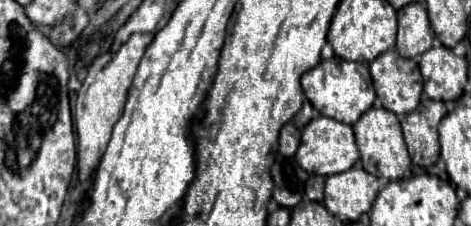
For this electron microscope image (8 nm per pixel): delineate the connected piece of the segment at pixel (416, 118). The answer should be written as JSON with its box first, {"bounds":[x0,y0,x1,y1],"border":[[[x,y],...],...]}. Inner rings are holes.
{"bounds":[402,98,446,168],"border":[[[422,98],[416,112],[410,112],[408,116],[402,118],[404,142],[414,164],[428,168],[440,158],[436,126],[444,118],[444,114],[446,114],[444,102]]]}

